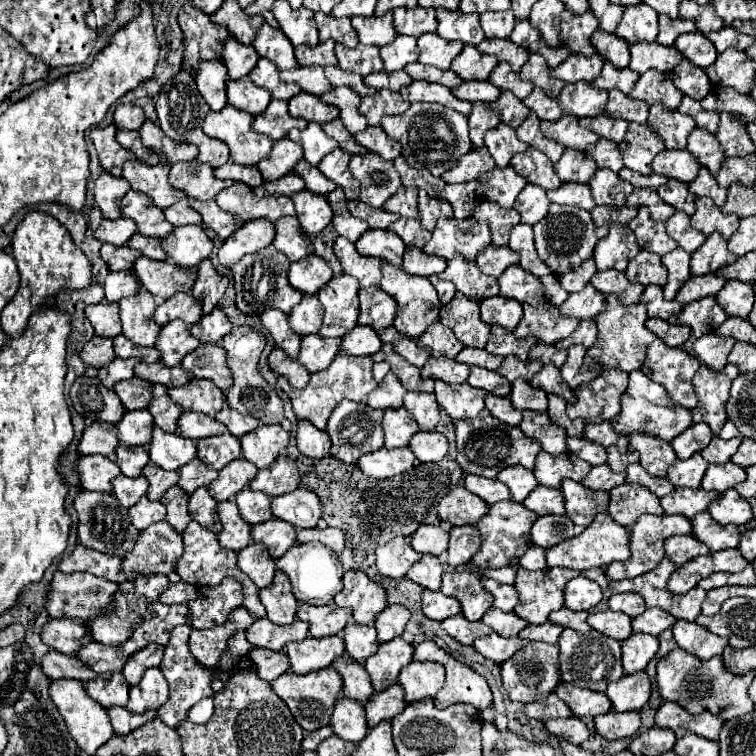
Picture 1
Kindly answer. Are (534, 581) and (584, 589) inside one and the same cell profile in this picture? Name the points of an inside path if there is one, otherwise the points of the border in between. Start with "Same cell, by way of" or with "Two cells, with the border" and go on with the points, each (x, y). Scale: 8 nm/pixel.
Two cells, with the border (564, 605), (564, 593), (566, 591), (566, 585), (569, 583), (569, 580), (572, 580), (573, 578), (588, 578), (589, 580), (596, 582), (603, 590)

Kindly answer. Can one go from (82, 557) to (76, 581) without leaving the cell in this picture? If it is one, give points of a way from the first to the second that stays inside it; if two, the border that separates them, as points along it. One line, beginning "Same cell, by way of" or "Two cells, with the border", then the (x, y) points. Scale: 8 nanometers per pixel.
Two cells, with the border (58, 571), (62, 573), (90, 572), (95, 576), (106, 578), (107, 580), (116, 582), (119, 585)

